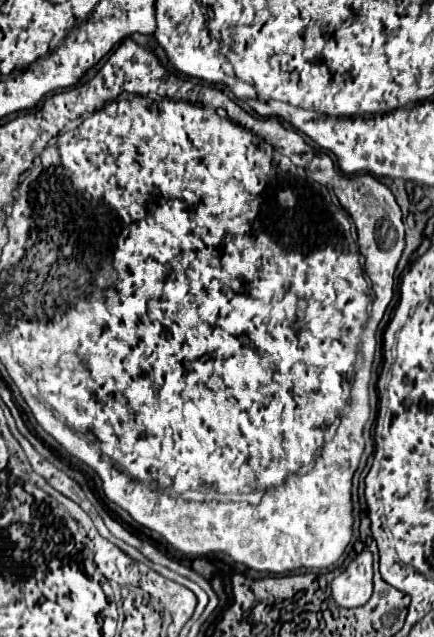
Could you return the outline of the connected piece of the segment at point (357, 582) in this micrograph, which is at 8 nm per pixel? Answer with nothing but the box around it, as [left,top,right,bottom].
[332,552,372,608]

